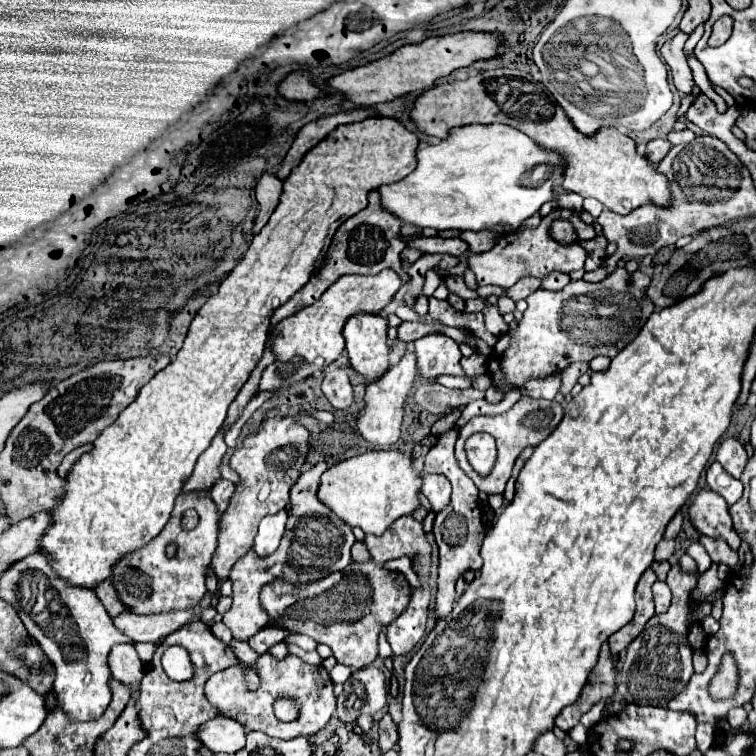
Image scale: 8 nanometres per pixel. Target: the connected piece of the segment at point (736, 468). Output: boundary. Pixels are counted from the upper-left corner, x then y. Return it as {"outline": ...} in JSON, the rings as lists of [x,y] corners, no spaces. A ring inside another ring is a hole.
{"outline":[[[735,437],[725,439],[719,449],[717,449],[717,461],[723,465],[725,471],[729,471],[729,475],[733,475],[735,479],[741,477],[745,463],[747,463],[747,453],[745,447],[741,445],[741,441],[737,441]]]}

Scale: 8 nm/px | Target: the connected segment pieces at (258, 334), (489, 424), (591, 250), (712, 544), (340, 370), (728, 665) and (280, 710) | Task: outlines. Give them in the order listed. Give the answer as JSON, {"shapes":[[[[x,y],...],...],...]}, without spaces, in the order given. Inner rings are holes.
{"shapes":[[[[369,117],[365,121],[359,121],[359,123],[351,123],[351,125],[339,125],[329,137],[325,137],[325,141],[321,141],[317,147],[313,147],[303,163],[299,167],[295,167],[291,171],[291,175],[283,181],[283,195],[281,195],[281,201],[273,213],[273,217],[267,221],[267,225],[253,237],[247,253],[243,255],[243,259],[239,261],[239,265],[229,273],[229,277],[223,279],[223,283],[219,285],[217,293],[211,295],[207,299],[207,303],[199,309],[199,313],[195,315],[191,327],[189,327],[189,333],[187,333],[187,339],[183,343],[183,349],[177,353],[175,361],[171,361],[167,365],[165,371],[157,373],[153,377],[153,381],[149,381],[149,385],[145,385],[141,389],[141,395],[137,395],[137,399],[117,417],[117,421],[113,425],[109,425],[93,443],[93,449],[85,455],[79,457],[79,461],[71,467],[69,475],[67,475],[67,483],[63,487],[63,495],[59,499],[59,503],[55,505],[53,509],[53,521],[51,521],[51,527],[43,533],[41,537],[41,543],[39,543],[39,551],[47,555],[49,559],[49,565],[51,569],[55,571],[57,577],[61,577],[63,581],[67,581],[69,585],[73,587],[87,587],[87,589],[95,589],[101,581],[113,577],[113,565],[117,561],[121,561],[125,555],[133,553],[133,551],[139,551],[143,545],[147,545],[153,537],[157,537],[161,533],[161,529],[165,527],[165,523],[169,521],[171,517],[171,511],[173,511],[173,503],[175,503],[175,497],[181,493],[185,481],[191,477],[193,473],[193,467],[197,463],[197,457],[211,445],[213,437],[217,435],[219,427],[223,425],[225,417],[227,417],[227,409],[229,405],[233,403],[233,399],[237,397],[237,393],[241,391],[241,387],[245,385],[245,381],[249,379],[251,371],[255,369],[255,365],[259,363],[261,355],[263,355],[263,349],[267,345],[267,333],[269,333],[269,319],[273,315],[273,311],[277,307],[281,307],[283,303],[289,301],[289,297],[293,293],[297,293],[307,281],[309,277],[319,269],[319,265],[323,265],[325,257],[327,257],[327,249],[331,245],[331,239],[335,235],[335,231],[339,229],[341,223],[345,223],[349,217],[353,217],[355,213],[359,213],[361,209],[367,207],[367,195],[369,191],[373,189],[379,189],[381,185],[389,185],[389,183],[395,183],[395,181],[401,181],[403,177],[407,177],[415,167],[417,167],[417,147],[419,147],[419,137],[405,129],[397,119],[389,119],[389,117]]],[[[521,397],[509,411],[501,413],[501,415],[479,415],[473,417],[467,425],[463,425],[463,431],[459,429],[459,437],[457,437],[457,445],[455,445],[455,455],[459,461],[459,467],[473,479],[473,483],[477,485],[477,489],[485,495],[497,495],[505,491],[505,483],[511,477],[511,469],[515,459],[519,457],[519,453],[527,447],[527,445],[539,445],[545,437],[549,437],[553,433],[553,429],[559,425],[559,421],[563,419],[563,405],[559,405],[557,401],[545,401],[545,399],[531,399],[531,397]],[[473,433],[491,433],[495,437],[497,443],[497,459],[495,465],[491,469],[491,473],[487,477],[481,477],[477,471],[473,471],[473,467],[467,461],[465,455],[465,441],[473,435]]],[[[595,237],[593,241],[585,241],[583,247],[589,253],[589,257],[585,261],[585,269],[587,271],[599,269],[603,265],[603,261],[607,259],[607,251],[605,251],[607,249],[607,241],[605,241],[605,237]]],[[[701,537],[701,545],[709,551],[709,555],[715,563],[725,563],[729,567],[735,567],[739,563],[737,551],[729,549],[729,545],[725,545],[725,541],[713,541],[707,537]]],[[[329,367],[321,389],[335,409],[347,409],[353,403],[353,387],[345,367]]],[[[725,657],[709,691],[713,697],[731,697],[733,689],[737,689],[737,667],[733,665],[733,657]]],[[[279,697],[275,701],[275,717],[281,721],[295,721],[299,717],[299,703],[291,697]]]]}

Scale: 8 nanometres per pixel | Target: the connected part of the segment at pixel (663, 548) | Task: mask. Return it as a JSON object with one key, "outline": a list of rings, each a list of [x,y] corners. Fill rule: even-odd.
{"outline":[[[669,539],[669,541],[661,541],[655,549],[655,559],[657,561],[667,561],[671,555],[673,555],[673,549],[675,549],[675,541]]]}

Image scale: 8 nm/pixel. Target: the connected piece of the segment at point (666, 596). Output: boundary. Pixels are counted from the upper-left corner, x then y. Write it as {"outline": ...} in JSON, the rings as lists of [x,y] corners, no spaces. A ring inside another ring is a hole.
{"outline":[[[655,581],[653,585],[653,599],[655,599],[655,613],[665,613],[671,601],[671,589],[663,581]]]}

